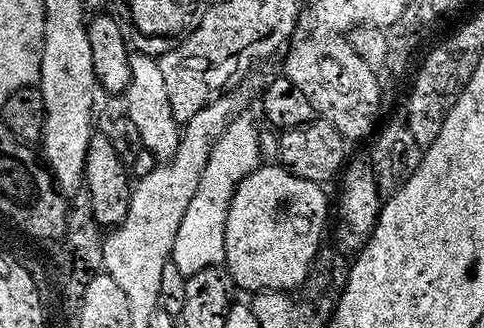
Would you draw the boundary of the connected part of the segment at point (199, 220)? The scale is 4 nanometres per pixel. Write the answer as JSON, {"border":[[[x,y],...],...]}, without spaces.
{"border":[[[245,118],[234,119],[219,137],[199,181],[195,199],[187,209],[187,217],[183,217],[183,225],[179,225],[179,237],[175,237],[171,263],[184,277],[203,273],[203,269],[220,268],[225,263],[225,229],[231,201],[239,184],[263,163],[261,137],[257,133],[256,125]]]}

